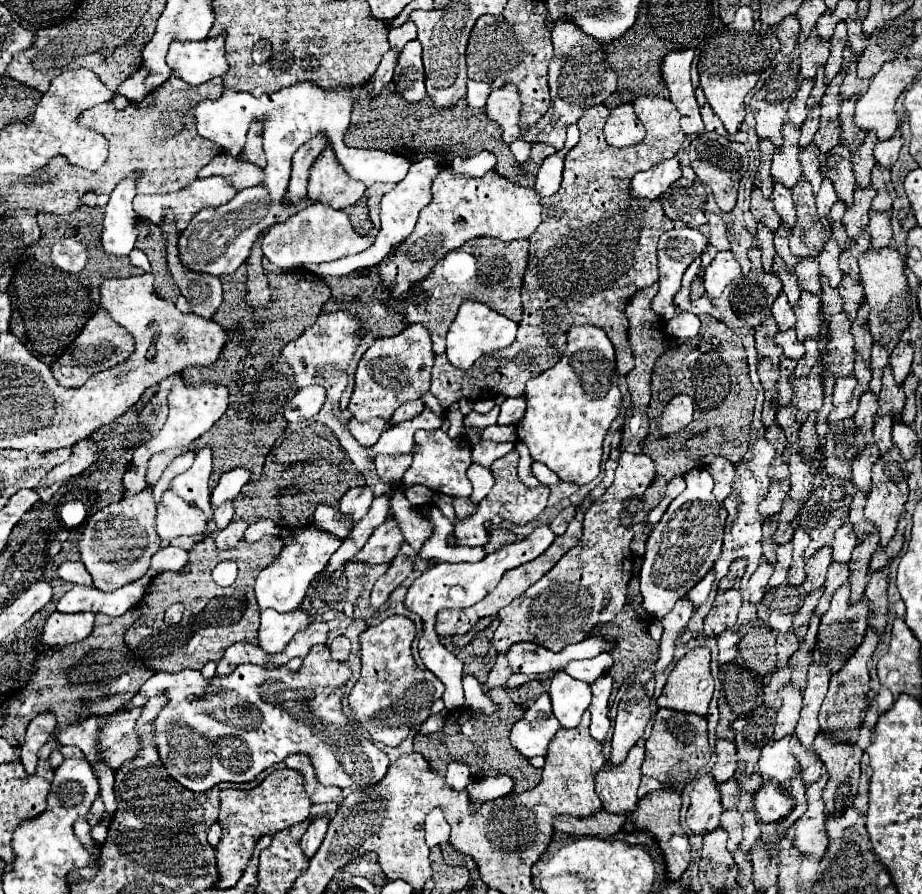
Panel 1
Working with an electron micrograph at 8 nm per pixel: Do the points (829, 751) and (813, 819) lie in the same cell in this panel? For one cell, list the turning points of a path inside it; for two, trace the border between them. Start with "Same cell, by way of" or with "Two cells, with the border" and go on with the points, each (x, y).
Two cells, with the border (824, 772), (830, 775), (830, 779), (828, 780), (827, 786), (825, 787), (823, 793), (825, 811), (828, 819)

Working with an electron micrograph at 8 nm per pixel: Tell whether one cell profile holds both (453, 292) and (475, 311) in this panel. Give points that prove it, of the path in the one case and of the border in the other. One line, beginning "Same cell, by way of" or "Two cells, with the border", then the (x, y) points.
Two cells, with the border (445, 353), (448, 330), (456, 319), (462, 302), (466, 300), (472, 299), (484, 302), (492, 310), (518, 323)

